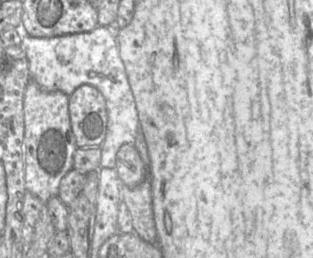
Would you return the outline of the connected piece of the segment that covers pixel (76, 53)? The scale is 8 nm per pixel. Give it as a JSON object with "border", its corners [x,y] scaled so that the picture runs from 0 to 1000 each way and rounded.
{"border":[[[371,97],[310,101],[288,124],[176,143],[70,147],[99,310],[150,353],[198,353],[224,372],[252,333],[284,326],[332,372],[345,473],[323,574],[323,651],[367,651],[377,581],[396,558],[428,558],[447,504],[431,380],[412,326],[396,244],[383,221]]]}

